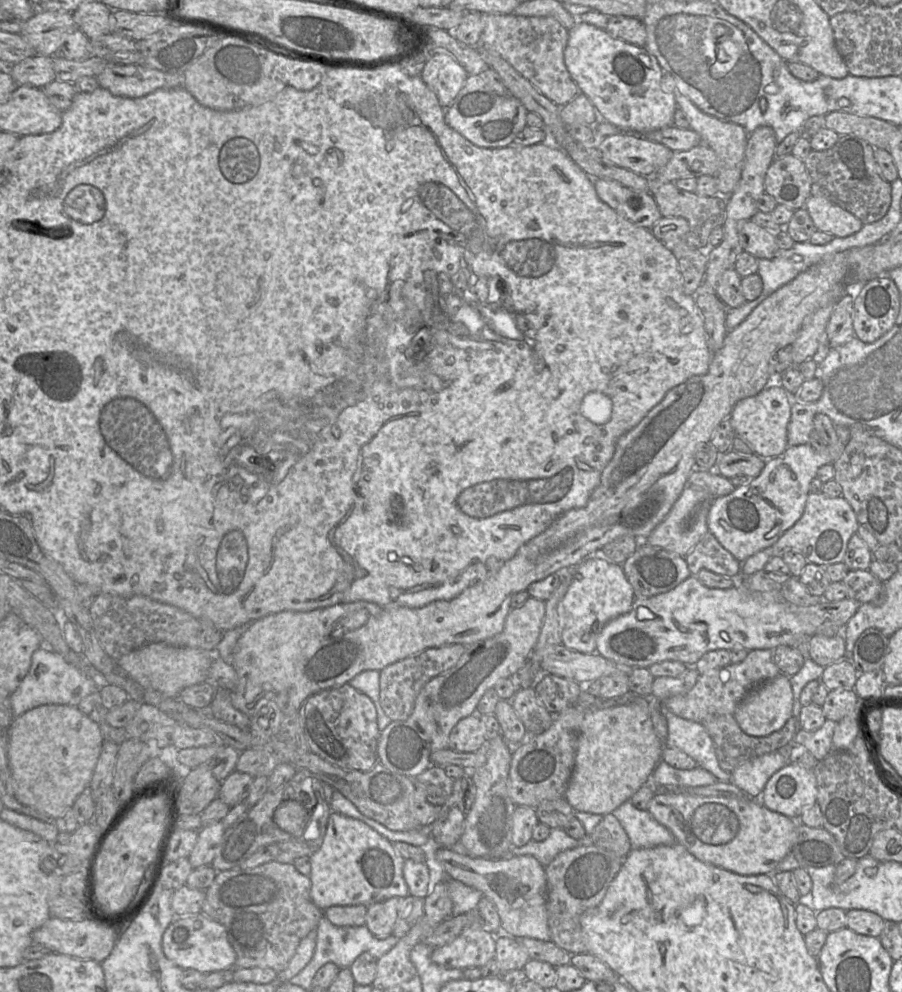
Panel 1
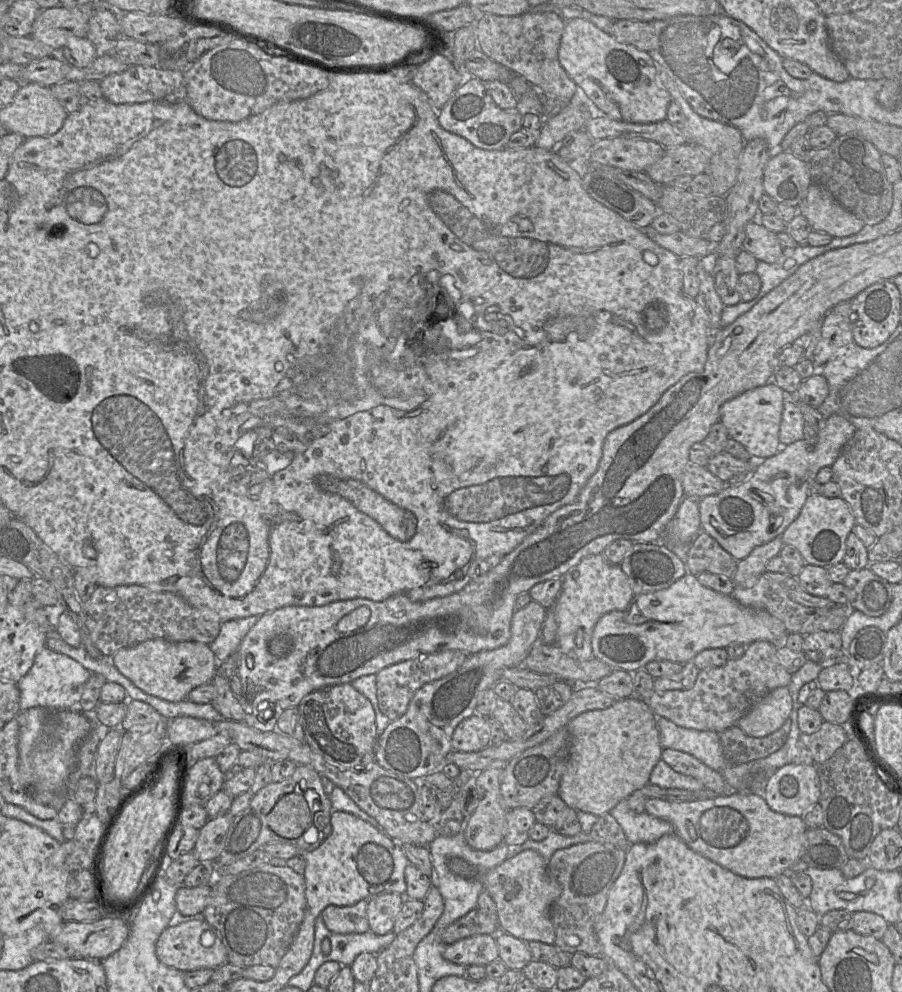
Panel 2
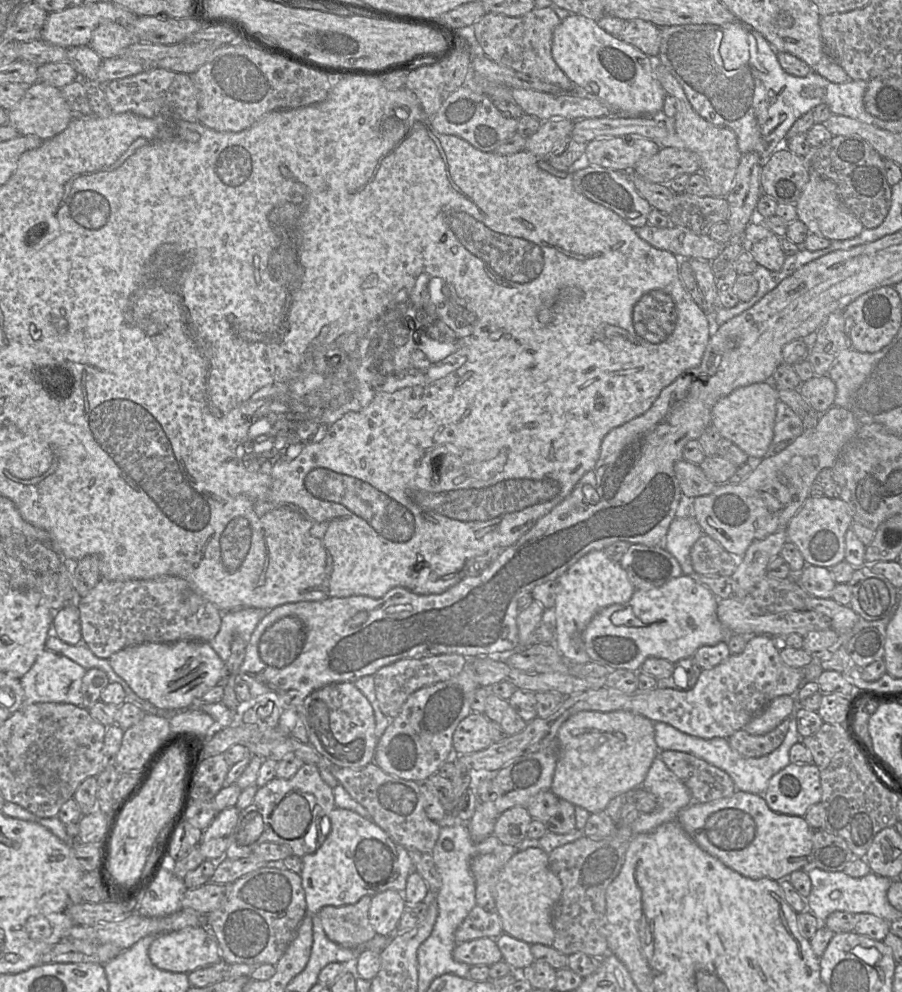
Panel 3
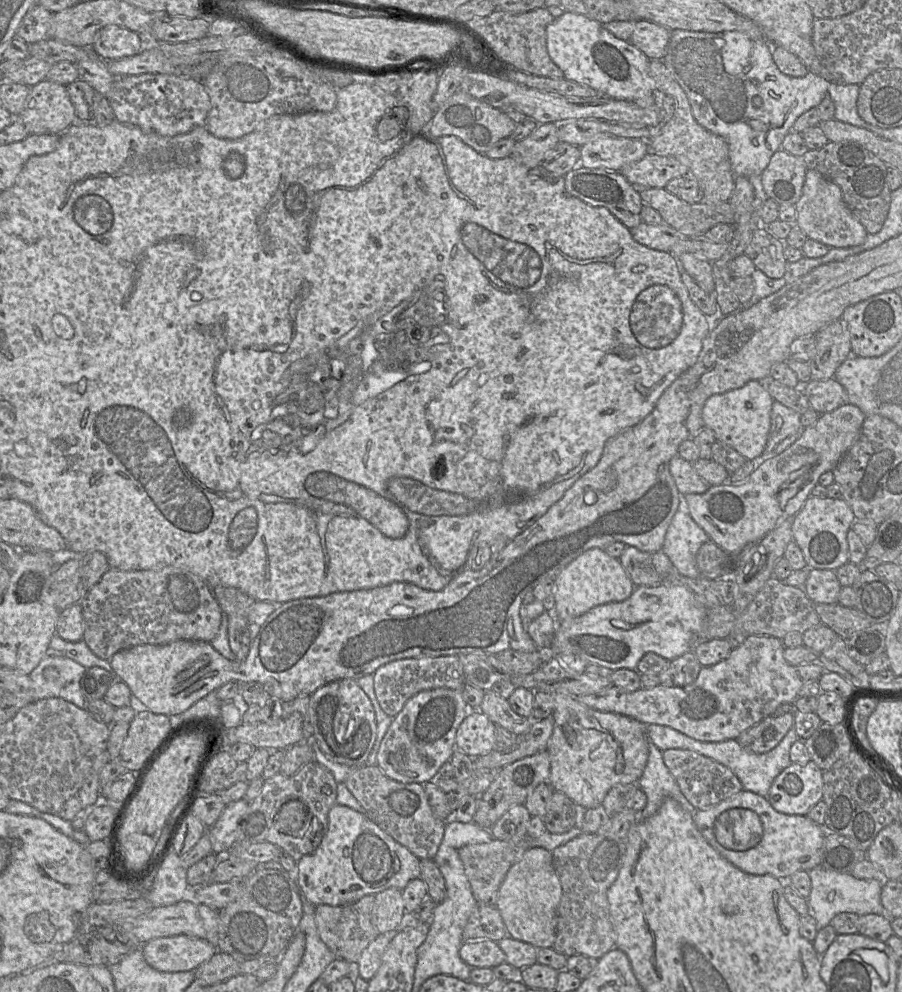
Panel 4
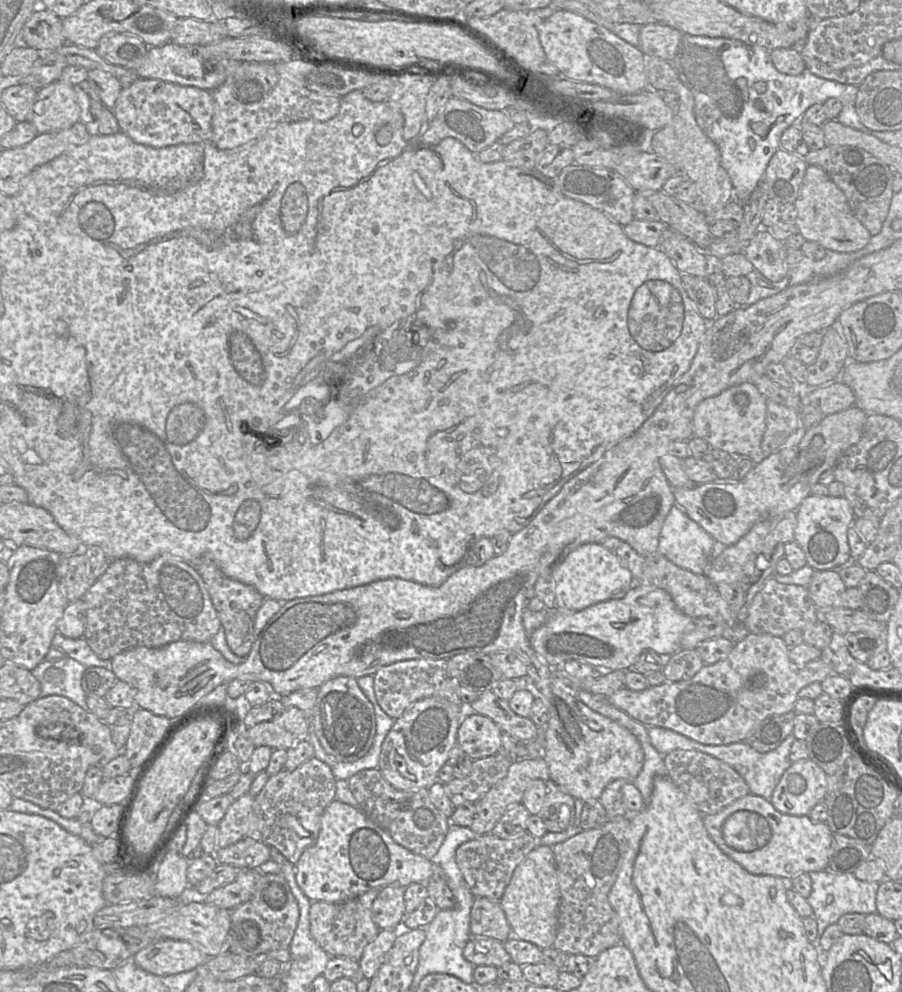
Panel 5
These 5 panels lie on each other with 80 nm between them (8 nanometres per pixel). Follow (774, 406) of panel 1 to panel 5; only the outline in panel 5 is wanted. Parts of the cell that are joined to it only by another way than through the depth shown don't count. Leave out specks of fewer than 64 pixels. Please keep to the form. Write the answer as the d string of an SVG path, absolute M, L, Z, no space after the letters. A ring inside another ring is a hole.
M747 381L729 387L720 394L708 397L695 408L693 436L703 438L710 446L748 457L762 442L766 429L767 398Z

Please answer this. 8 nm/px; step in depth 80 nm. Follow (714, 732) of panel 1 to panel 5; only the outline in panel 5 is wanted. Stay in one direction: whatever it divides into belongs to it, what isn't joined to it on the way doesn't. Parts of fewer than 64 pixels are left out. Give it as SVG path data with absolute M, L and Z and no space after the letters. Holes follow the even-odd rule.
M790 711L777 716L769 716L742 742L760 753L777 748L794 729L795 712Z

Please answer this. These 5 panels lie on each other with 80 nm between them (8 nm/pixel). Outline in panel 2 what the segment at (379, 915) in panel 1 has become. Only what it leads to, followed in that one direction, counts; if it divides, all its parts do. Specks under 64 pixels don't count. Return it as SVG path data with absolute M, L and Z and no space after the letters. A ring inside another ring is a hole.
M387 893L370 898L367 905L370 931L377 935L393 931L405 897L399 893Z

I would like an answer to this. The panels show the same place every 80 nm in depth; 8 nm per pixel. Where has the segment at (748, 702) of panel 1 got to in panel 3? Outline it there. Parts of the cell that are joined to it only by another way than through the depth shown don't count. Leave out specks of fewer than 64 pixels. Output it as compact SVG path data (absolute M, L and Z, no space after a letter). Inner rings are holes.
M790 695L774 698L764 709L747 723L743 729L752 735L763 735L775 729L790 716L794 700Z

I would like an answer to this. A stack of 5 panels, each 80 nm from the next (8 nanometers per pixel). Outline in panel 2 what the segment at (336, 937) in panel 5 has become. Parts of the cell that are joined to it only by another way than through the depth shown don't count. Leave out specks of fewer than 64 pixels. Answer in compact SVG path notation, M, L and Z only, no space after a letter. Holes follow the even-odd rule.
M368 900L351 906L329 905L321 913L325 926L336 934L361 934L370 931L367 919Z

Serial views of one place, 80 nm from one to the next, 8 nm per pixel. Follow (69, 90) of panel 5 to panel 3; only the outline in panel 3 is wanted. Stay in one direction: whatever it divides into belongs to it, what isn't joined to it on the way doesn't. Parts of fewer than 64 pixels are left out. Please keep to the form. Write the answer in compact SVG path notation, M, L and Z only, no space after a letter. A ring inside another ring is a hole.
M41 81L27 86L21 100L7 112L7 123L16 128L19 134L35 135L42 140L63 132L72 119L71 110L61 90Z

